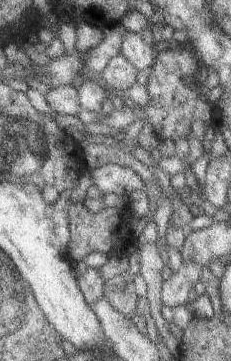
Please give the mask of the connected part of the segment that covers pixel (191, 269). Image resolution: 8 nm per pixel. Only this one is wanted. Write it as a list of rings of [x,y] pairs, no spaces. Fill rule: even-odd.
[[[183,262],[160,286],[160,303],[176,306],[187,302],[187,293],[200,276],[201,266],[195,262]]]

